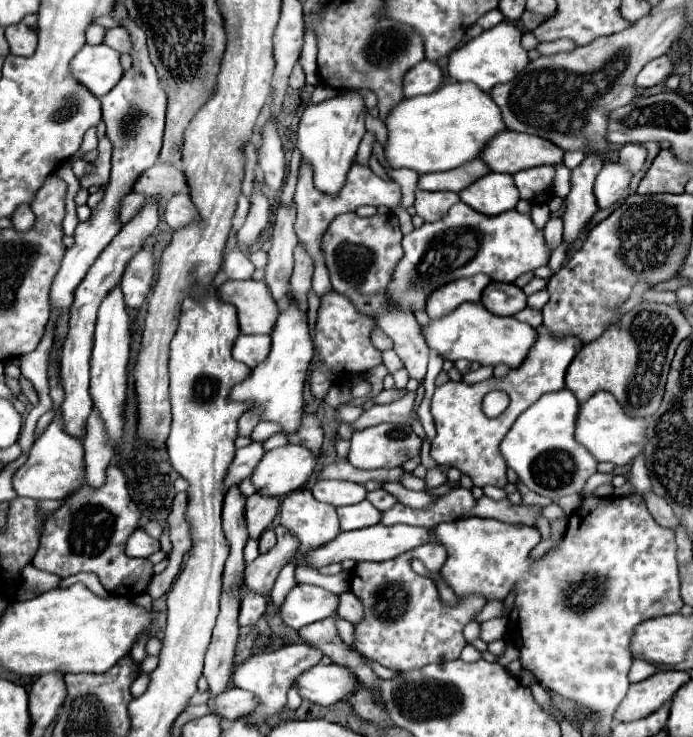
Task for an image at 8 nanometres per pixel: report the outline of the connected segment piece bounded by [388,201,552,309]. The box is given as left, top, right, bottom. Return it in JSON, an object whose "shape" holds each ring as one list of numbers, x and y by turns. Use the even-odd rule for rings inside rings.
{"shape":[[462,201,452,205,446,217,434,223,424,223,420,229,406,235,402,247,404,257,394,271,388,299,404,309,424,307,434,289,460,277,486,273,492,281,514,283,518,275,548,265,552,253,544,241,544,233,534,225,530,215,510,209,502,215,488,217]]}

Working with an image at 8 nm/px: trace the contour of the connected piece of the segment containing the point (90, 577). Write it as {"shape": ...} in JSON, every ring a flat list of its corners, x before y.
{"shape":[[76,573,76,575,64,577,60,581,60,587,70,587,74,583,84,583,92,593,96,593,100,597,108,597,108,591,102,587,102,583,98,581,98,577,94,577,94,573]]}

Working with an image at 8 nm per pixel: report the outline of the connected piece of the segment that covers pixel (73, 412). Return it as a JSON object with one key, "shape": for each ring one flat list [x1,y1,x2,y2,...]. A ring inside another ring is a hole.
{"shape":[[146,205,132,221,128,221,120,229,120,233,110,241,110,245,106,245,106,249,98,255,98,261,88,269,86,277,76,289,72,311,70,311,70,333,62,347,62,369,60,369,62,381,64,381,64,393,66,393,60,417,66,433,70,433,72,437,82,439,86,435,86,421,88,421,88,415,92,413,88,383,90,383,90,355,94,345,94,321,98,315,98,305,102,305,106,293,110,293,110,289,120,283,126,263,134,257,134,253,140,251,142,243,150,237,156,225,158,225,158,207]]}

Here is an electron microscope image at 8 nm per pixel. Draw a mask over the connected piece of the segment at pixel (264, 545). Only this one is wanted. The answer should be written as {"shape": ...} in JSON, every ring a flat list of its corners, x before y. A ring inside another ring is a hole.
{"shape":[[272,529,264,531,264,533,260,535,260,553,270,551,274,545,276,545,276,533,274,533]]}

